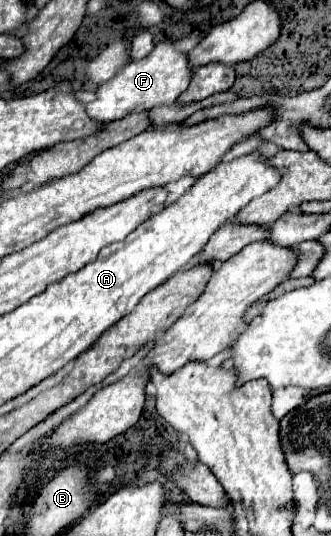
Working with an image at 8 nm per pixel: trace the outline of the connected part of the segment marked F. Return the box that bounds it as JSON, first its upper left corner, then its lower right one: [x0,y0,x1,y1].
[87,39,195,123]

